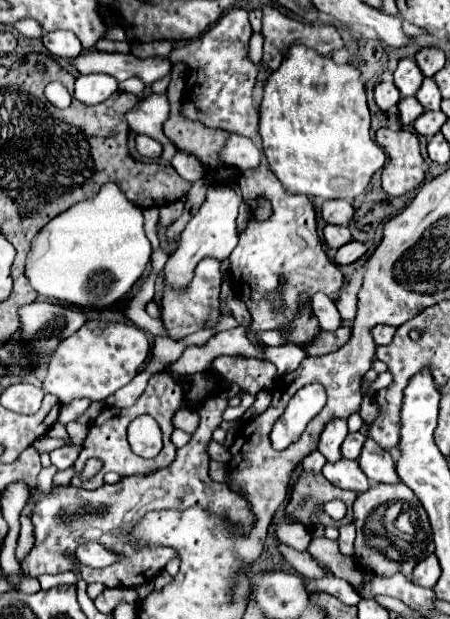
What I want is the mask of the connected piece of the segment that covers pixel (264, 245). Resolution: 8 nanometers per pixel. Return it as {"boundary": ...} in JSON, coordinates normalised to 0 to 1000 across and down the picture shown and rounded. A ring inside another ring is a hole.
{"boundary":[[[584,263],[571,276],[540,276],[531,286],[531,302],[540,309],[540,325],[553,334],[567,334],[576,318],[602,325],[607,351],[598,357],[553,357],[549,370],[531,383],[531,396],[513,409],[513,454],[522,457],[522,473],[558,502],[562,535],[611,532],[629,525],[638,515],[651,515],[660,506],[660,489],[669,473],[687,473],[691,480],[704,470],[718,470],[731,480],[744,480],[762,460],[762,444],[744,425],[722,412],[700,360],[700,338],[682,315],[651,315],[624,299],[624,292],[607,283],[607,276]],[[633,447],[633,457],[620,454]],[[620,470],[629,477],[624,506],[607,509],[602,499],[620,502],[593,477]]]}

